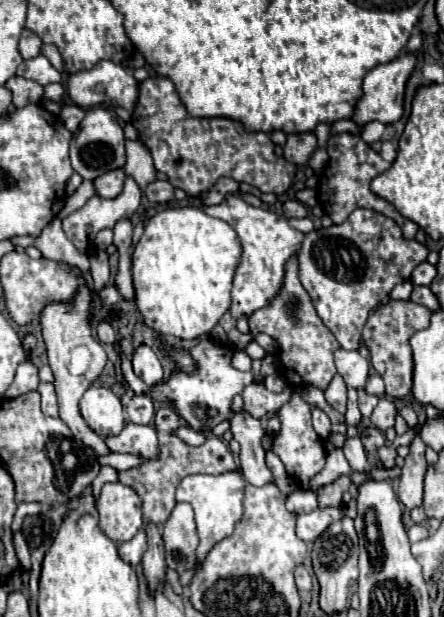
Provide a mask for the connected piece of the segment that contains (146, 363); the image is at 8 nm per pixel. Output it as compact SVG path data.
M138 346L136 348L134 358L132 358L132 366L134 366L134 374L138 378L142 378L148 386L154 386L154 384L164 380L162 362L154 354L154 350L148 348L148 346Z

